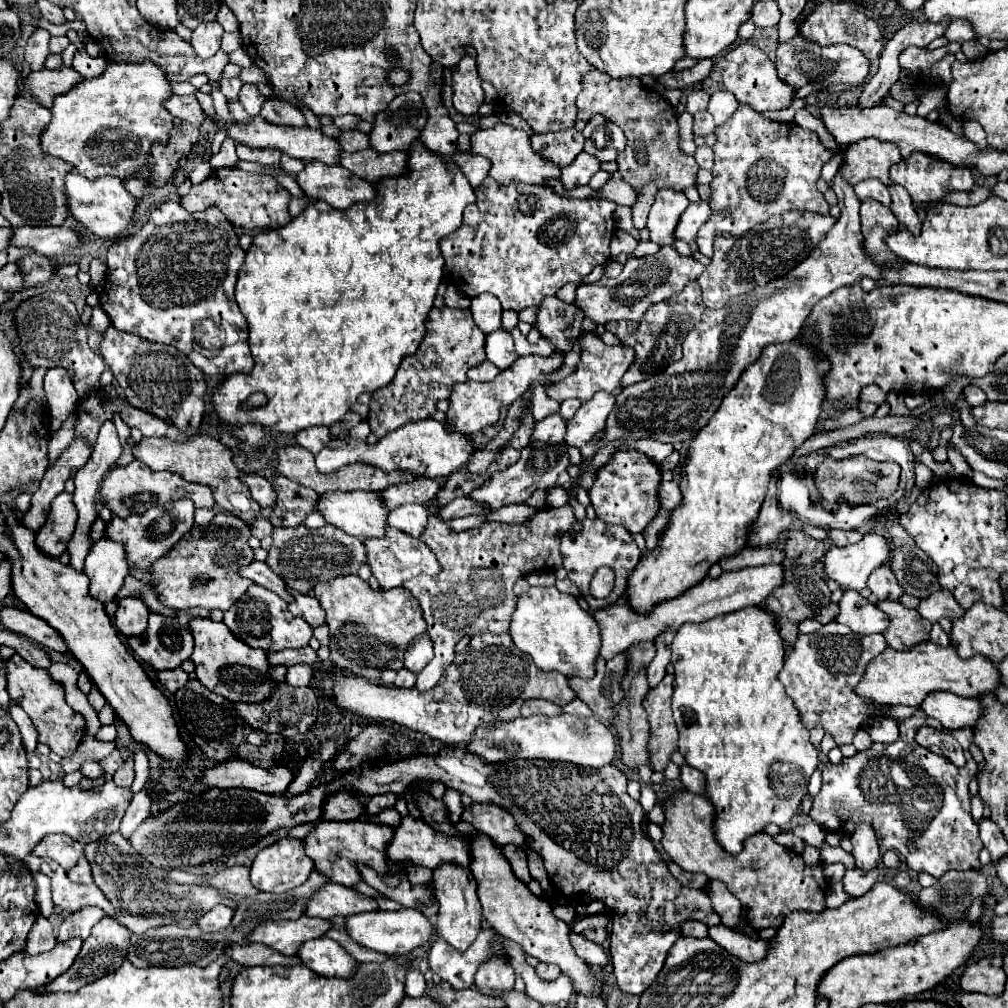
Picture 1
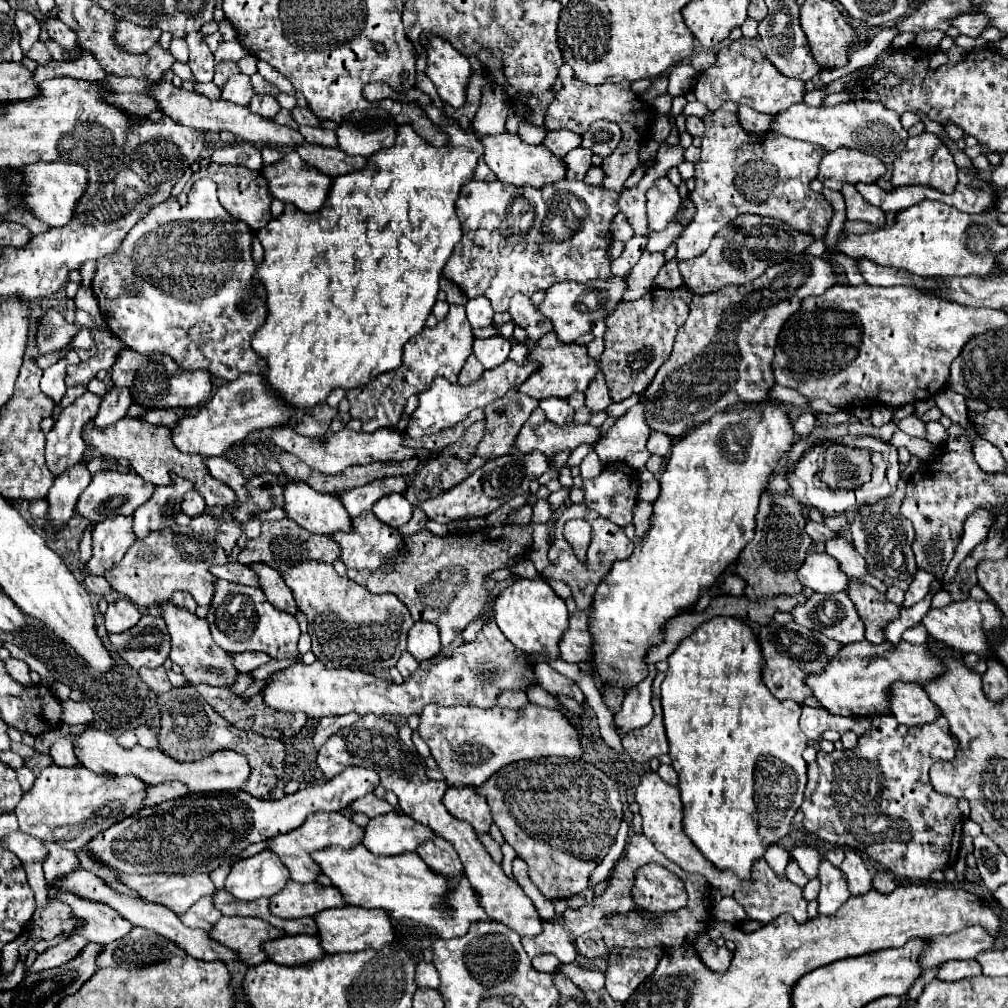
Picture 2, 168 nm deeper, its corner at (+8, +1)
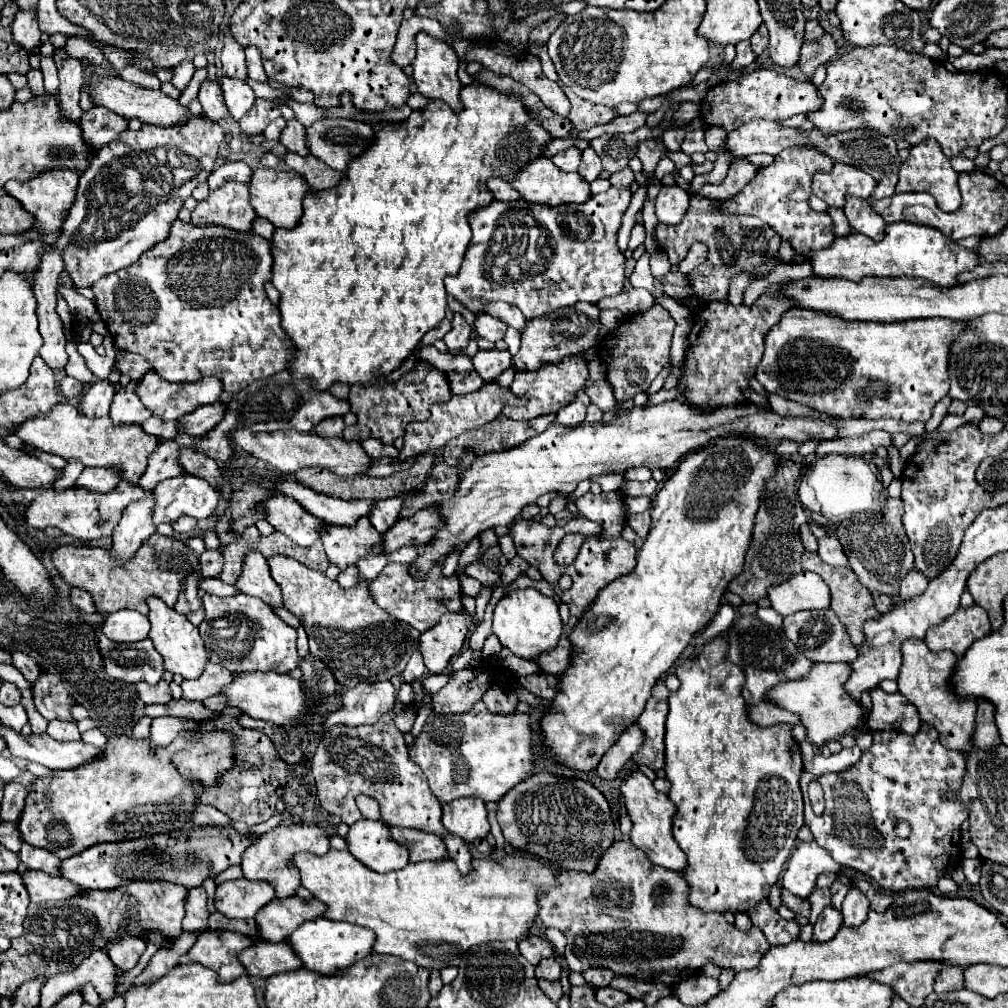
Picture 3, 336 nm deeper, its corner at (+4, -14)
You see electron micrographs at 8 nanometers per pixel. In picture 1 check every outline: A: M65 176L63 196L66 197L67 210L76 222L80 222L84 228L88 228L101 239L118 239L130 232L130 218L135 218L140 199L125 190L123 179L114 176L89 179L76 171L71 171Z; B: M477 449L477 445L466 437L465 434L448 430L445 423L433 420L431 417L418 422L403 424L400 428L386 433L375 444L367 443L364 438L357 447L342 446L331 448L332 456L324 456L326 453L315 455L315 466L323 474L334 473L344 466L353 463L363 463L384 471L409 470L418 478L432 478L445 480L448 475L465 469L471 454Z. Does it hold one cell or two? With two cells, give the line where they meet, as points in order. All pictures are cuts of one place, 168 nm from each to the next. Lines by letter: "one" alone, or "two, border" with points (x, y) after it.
A: one
B: one

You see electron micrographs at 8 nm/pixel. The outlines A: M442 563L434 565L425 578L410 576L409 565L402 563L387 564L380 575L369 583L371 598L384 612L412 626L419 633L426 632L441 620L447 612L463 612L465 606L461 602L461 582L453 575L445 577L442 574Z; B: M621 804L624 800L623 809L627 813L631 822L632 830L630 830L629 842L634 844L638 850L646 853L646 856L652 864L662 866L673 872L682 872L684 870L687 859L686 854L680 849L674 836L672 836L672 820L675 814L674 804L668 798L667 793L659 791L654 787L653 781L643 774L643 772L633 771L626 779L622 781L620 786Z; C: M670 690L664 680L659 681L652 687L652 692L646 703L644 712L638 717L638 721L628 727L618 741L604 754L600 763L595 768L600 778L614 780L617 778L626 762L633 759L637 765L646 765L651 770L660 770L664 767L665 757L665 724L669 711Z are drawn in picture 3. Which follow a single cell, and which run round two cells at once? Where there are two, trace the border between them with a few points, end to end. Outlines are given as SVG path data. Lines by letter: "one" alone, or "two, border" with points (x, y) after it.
A: one
B: one
C: two, border (635, 722), (642, 733), (642, 743), (631, 756), (632, 758)

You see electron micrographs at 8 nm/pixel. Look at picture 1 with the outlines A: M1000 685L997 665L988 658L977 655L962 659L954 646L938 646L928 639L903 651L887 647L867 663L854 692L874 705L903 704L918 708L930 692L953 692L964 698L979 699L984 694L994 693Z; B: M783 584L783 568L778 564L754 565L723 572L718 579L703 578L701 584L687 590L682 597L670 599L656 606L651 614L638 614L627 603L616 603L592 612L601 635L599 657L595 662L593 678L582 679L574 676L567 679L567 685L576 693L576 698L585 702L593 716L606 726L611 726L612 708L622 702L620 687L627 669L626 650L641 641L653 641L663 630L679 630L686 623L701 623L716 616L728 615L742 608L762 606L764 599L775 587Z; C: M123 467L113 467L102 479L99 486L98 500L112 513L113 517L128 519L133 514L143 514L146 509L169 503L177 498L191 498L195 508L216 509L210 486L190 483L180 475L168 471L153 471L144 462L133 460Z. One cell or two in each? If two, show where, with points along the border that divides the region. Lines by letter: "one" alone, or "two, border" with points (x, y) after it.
A: one
B: two, border (625, 653), (618, 653), (609, 659), (599, 657)
C: one

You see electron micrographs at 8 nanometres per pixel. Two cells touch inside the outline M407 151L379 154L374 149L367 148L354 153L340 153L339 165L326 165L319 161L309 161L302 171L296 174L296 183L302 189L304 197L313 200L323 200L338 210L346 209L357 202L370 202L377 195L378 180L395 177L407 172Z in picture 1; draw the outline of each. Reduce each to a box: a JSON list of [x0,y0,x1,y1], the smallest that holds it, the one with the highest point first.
[[339,147,407,184],[295,161,377,210]]

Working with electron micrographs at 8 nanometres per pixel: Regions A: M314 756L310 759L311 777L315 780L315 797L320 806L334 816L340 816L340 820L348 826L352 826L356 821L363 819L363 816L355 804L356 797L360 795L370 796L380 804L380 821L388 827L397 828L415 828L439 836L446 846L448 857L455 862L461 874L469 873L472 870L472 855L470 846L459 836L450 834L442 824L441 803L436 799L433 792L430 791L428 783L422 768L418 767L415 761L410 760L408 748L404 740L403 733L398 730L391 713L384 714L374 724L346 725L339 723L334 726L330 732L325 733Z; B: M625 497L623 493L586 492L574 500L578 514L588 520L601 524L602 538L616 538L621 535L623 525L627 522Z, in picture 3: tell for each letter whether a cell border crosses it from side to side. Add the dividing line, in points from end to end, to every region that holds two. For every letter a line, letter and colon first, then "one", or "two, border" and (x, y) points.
A: one
B: one

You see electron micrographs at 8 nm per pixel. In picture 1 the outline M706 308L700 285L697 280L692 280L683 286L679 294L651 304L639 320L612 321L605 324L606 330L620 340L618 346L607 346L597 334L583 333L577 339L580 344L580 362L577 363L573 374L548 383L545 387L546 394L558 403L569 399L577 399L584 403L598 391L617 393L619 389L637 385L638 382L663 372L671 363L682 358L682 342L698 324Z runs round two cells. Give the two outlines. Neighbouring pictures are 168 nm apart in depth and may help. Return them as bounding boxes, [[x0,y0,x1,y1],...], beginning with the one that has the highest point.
[[605,280,706,389],[545,333,634,403]]

